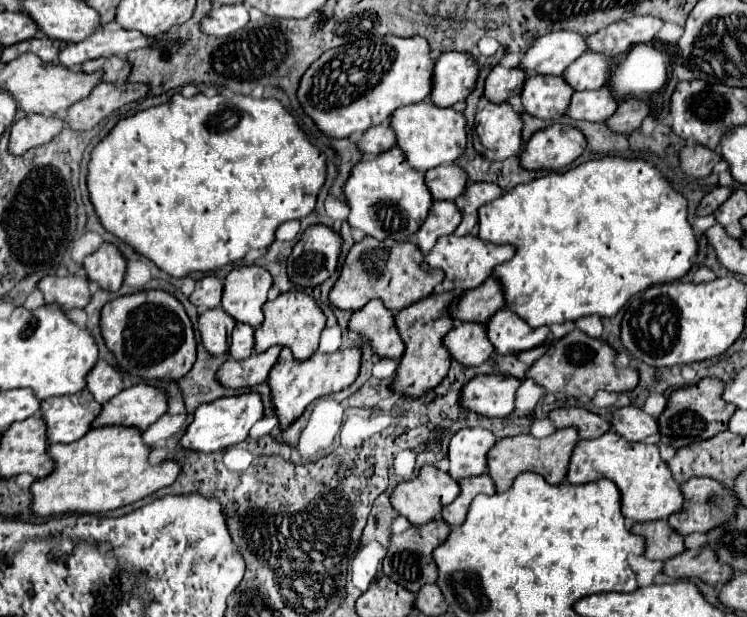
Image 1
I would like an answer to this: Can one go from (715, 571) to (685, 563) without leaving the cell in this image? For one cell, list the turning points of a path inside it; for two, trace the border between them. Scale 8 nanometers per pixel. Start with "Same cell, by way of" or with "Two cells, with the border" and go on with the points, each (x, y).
Same cell, by way of (701, 569)

